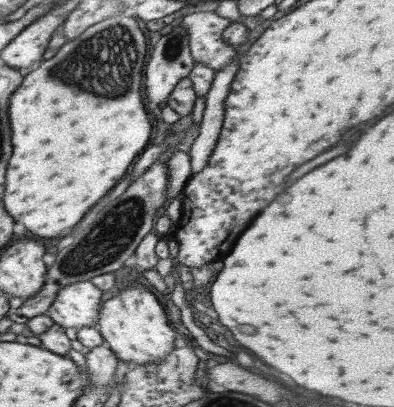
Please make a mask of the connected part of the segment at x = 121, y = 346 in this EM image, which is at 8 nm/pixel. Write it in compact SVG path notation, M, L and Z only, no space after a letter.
M135 281L128 289L117 290L117 295L102 303L98 315L97 329L105 344L114 351L120 361L136 363L137 367L146 363L162 363L166 355L174 349L176 332L170 328L166 312L154 293Z

